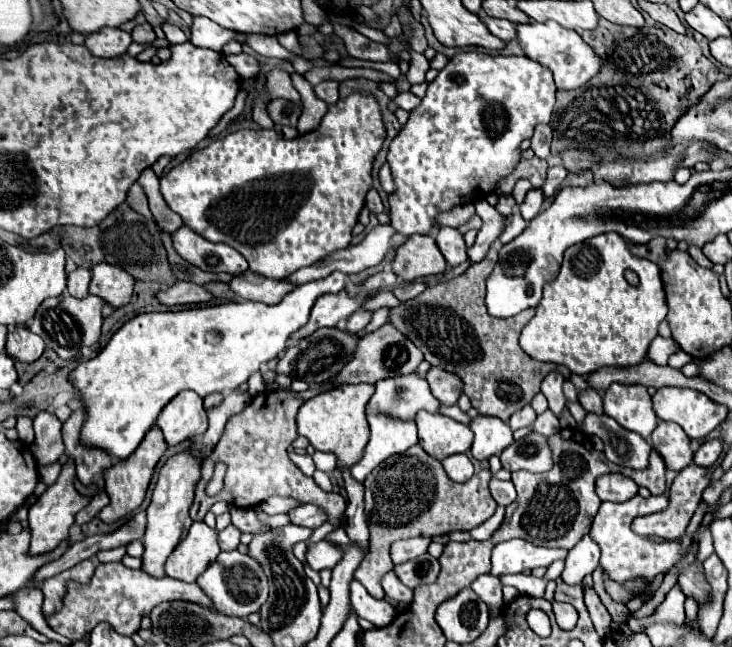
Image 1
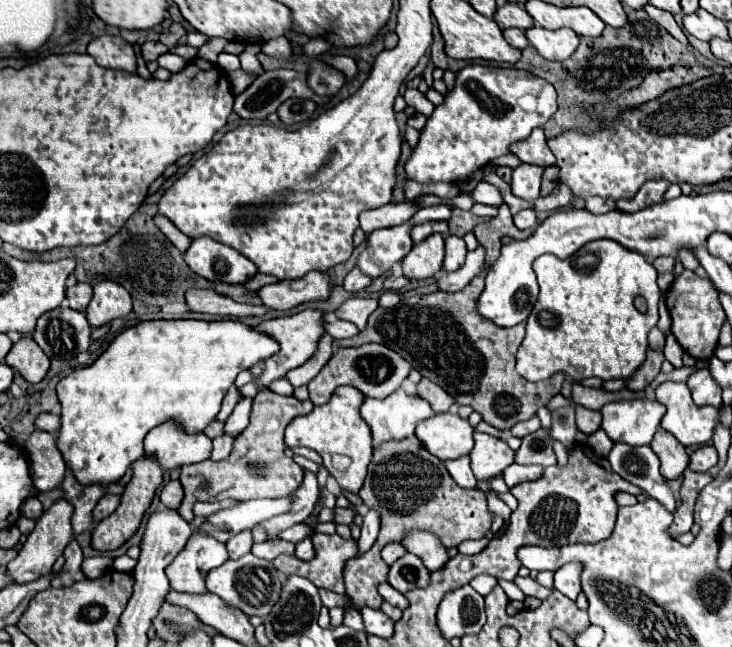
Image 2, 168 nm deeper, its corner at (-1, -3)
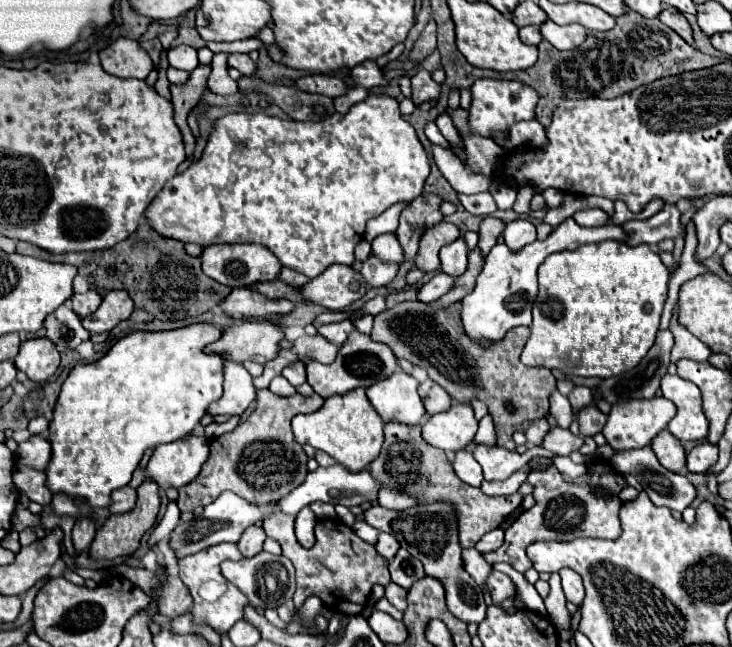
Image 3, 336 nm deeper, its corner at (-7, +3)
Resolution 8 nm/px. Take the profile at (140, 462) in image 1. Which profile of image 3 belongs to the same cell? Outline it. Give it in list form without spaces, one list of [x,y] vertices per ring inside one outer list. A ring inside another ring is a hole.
[[[146,480],[140,488],[138,488],[138,502],[136,502],[136,508],[132,512],[126,512],[126,514],[116,514],[112,518],[108,518],[104,522],[104,526],[98,528],[96,532],[96,538],[90,546],[90,558],[96,558],[96,560],[114,560],[118,556],[132,556],[138,546],[140,546],[140,540],[144,536],[144,532],[148,532],[154,522],[156,522],[156,514],[158,514],[158,508],[160,508],[160,496],[158,496],[158,488],[154,482]]]

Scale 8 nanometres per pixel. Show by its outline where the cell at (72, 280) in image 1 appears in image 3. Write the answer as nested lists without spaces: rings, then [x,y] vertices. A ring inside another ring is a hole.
[[[88,290],[86,294],[74,294],[70,300],[72,300],[72,310],[74,310],[80,318],[86,318],[86,316],[90,316],[92,312],[96,312],[98,306],[100,306],[100,302],[102,302],[100,294],[94,292],[94,290]]]

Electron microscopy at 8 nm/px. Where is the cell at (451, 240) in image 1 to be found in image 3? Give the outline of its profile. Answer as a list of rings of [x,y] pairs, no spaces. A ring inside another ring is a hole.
[[[458,238],[456,242],[444,246],[440,250],[440,262],[442,262],[442,270],[448,276],[460,276],[464,274],[466,266],[468,266],[468,246],[464,242],[464,238]]]

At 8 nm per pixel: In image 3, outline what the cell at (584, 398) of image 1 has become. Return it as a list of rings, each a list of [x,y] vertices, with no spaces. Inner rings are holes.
[[[586,406],[584,410],[578,412],[578,424],[580,424],[580,434],[594,436],[594,434],[602,432],[602,428],[606,424],[606,416],[598,408]]]

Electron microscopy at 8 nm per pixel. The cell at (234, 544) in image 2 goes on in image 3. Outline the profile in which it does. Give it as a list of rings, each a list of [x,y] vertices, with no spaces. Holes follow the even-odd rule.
[[[250,526],[244,530],[242,538],[238,540],[238,548],[240,552],[246,556],[246,558],[252,558],[256,556],[260,550],[262,550],[262,544],[266,540],[266,534],[260,526]]]

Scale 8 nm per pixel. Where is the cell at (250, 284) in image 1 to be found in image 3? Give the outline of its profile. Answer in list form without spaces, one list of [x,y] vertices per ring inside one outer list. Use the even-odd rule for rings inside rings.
[[[334,264],[306,286],[302,286],[302,294],[306,300],[320,304],[328,310],[346,310],[350,304],[360,300],[368,292],[368,284],[360,272],[352,266]]]

